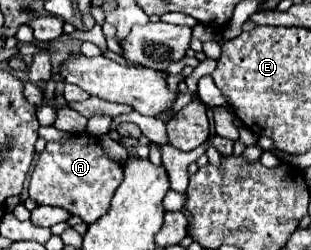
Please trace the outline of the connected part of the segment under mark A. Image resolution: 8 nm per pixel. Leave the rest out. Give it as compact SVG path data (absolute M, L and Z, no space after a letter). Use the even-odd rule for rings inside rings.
M72 136L64 142L46 144L38 156L36 168L30 178L30 198L36 204L62 206L74 216L80 216L86 224L92 224L108 211L116 186L122 182L122 166L114 164L98 146L94 136Z

